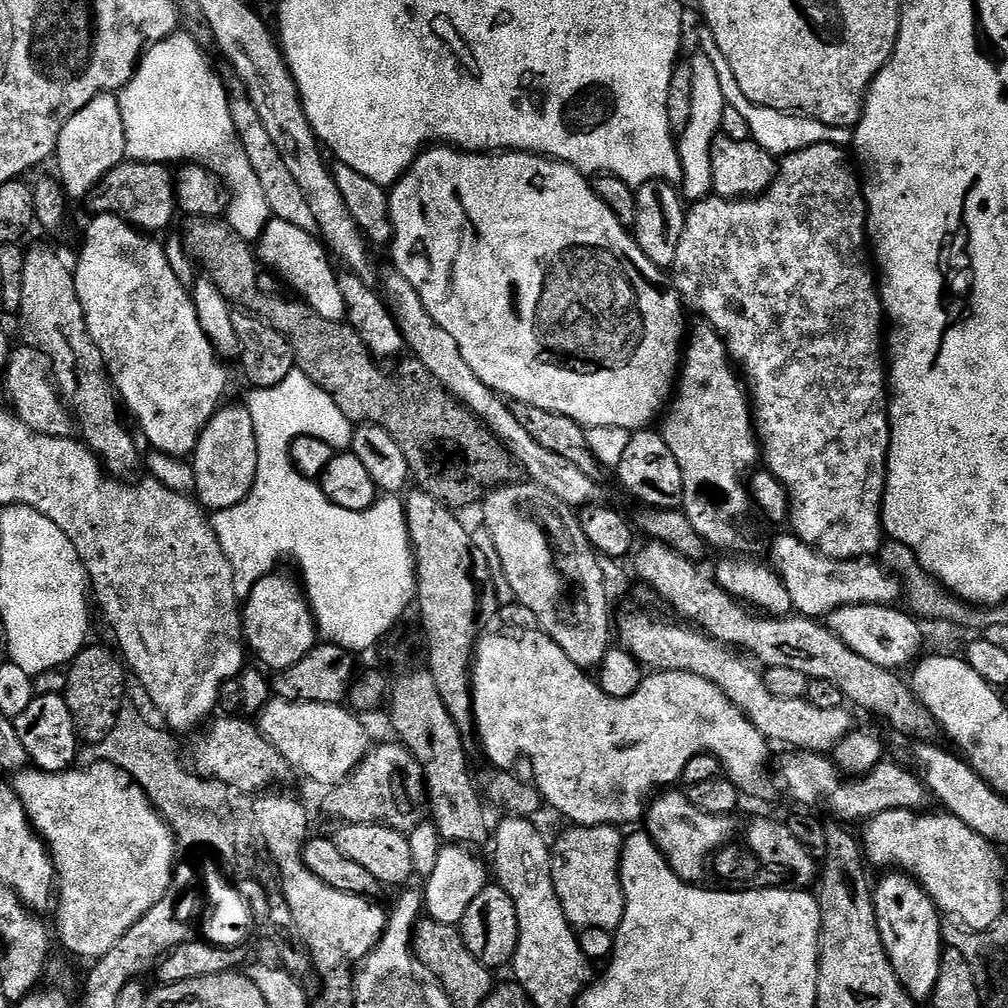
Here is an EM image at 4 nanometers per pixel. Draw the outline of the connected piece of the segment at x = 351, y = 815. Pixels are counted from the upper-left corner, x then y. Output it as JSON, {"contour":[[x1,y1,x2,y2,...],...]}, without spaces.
{"contour":[[400,742,371,749,348,779,331,793,328,808,344,822,384,824,410,834,425,819,426,793,423,768,418,758]]}

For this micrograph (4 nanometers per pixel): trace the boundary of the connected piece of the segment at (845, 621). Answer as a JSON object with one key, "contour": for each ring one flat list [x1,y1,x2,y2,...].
{"contour":[[851,604,827,613,826,623,834,634,838,634,838,638,842,638,842,642,850,646,850,650,854,650,854,654,866,658,866,662,900,670,903,664,911,665,925,651,926,628,914,617,907,616,898,609,899,607,887,604]]}

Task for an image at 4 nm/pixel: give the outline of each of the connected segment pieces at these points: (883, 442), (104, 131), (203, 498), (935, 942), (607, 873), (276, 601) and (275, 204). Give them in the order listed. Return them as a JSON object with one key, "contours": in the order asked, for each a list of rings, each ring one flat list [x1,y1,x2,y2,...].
{"contours":[[[815,144,815,145,814,145,814,146,810,146,810,147,809,147,809,148,803,148,803,149,802,149,802,150,798,150,798,151,797,151,797,152,792,152,792,153,790,153,790,155,789,155,789,156,786,156,786,157,783,157,783,159,781,159,781,160,780,160,780,161,779,161,779,164,778,164,778,171,777,171,777,174,776,174,776,180,775,180,775,182,774,182,774,183,772,183,772,185,771,185,771,186,769,186,769,187,768,187,768,191,767,191,767,192,765,192,765,193,763,193,763,194,761,194,761,195,759,195,759,196,757,196,757,197,755,197,755,198,725,198,725,197,723,197,723,196,718,196,718,195,715,195,715,194,712,194,712,195,709,195,709,196,708,196,708,197,707,197,707,198,705,198,705,199,702,199,702,200,697,200,697,201,695,201,695,203,693,203,693,204,692,204,692,205,691,205,691,207,689,207,689,208,688,208,688,209,687,209,687,212,686,212,686,215,685,215,685,217,684,217,684,229,683,229,683,230,682,230,682,238,681,238,681,239,680,239,680,241,679,241,679,242,678,242,678,250,677,250,677,251,676,251,676,253,675,253,675,254,674,254,674,262,673,262,673,263,672,263,672,266,671,266,671,269,670,269,670,280,671,280,671,283,672,283,672,284,673,284,673,285,674,285,674,287,675,287,675,289,676,289,676,291,677,291,677,292,679,292,679,294,680,294,680,298,681,298,681,301,683,301,683,303,684,303,684,304,685,304,685,305,687,305,687,307,688,307,688,308,689,308,689,309,692,309,692,308,697,308,697,310,698,310,698,311,700,311,700,312,701,312,701,314,702,314,702,315,704,315,704,316,701,316,701,317,703,317,703,319,704,319,704,320,705,320,705,321,707,321,707,323,709,323,709,324,711,324,711,325,712,325,712,327,713,327,713,328,715,328,715,329,716,329,716,331,717,331,717,332,719,332,719,333,720,333,720,335,721,335,721,336,723,336,723,337,724,337,724,342,725,342,725,344,727,344,727,346,728,346,728,351,729,351,729,353,730,353,730,355,731,355,731,357,732,357,732,359,733,359,733,361,735,361,735,363,736,363,736,364,737,364,737,365,739,365,739,367,740,367,740,368,741,368,741,369,743,369,743,368,742,368,742,367,744,367,744,368,745,368,745,370,746,370,746,371,748,371,748,380,749,380,749,381,748,381,748,380,747,380,747,383,748,383,748,384,749,384,749,385,750,385,750,396,751,396,751,399,752,399,752,400,753,400,753,401,754,401,754,427,755,427,755,430,756,430,756,435,757,435,757,437,758,437,758,443,759,443,759,445,760,445,760,447,761,447,761,449,762,449,762,460,763,460,763,463,765,463,765,462,766,462,766,463,768,463,768,464,765,464,765,465,766,465,766,468,767,468,767,471,769,471,769,472,771,472,771,473,772,473,772,475,774,475,774,476,777,476,777,477,778,477,778,479,779,479,779,480,780,480,780,483,781,483,781,484,783,484,783,485,784,485,784,487,785,487,785,489,787,489,787,491,788,491,788,492,789,492,789,493,790,493,790,525,791,525,791,524,792,524,792,528,791,528,791,531,792,531,792,532,793,532,793,533,795,533,795,535,797,535,797,536,799,536,799,537,800,537,800,539,801,539,801,540,803,540,803,541,804,541,804,543,805,543,805,544,810,544,810,545,812,545,812,547,814,547,814,548,819,548,819,549,820,549,820,551,821,551,821,552,823,552,823,553,825,553,825,554,827,554,827,555,829,555,829,556,835,556,835,557,837,557,837,558,856,558,856,557,859,557,859,556,860,556,860,555,861,555,861,554,876,554,876,553,879,553,879,551,880,551,880,549,881,549,881,547,882,547,882,541,883,541,883,540,884,540,884,539,885,539,885,536,886,536,886,533,885,533,885,531,884,531,884,529,883,529,883,527,882,527,882,521,881,521,881,518,880,518,880,509,881,509,881,508,883,508,883,506,884,506,884,483,885,483,885,482,886,482,886,478,887,478,887,477,888,477,888,443,889,443,889,442,890,442,890,434,891,434,891,433,892,433,892,427,891,427,891,426,890,426,890,425,888,425,888,401,889,401,889,399,890,399,890,381,889,381,889,378,888,378,888,373,887,373,887,371,886,371,886,313,885,313,885,310,884,310,884,305,883,305,883,303,882,303,882,297,881,297,881,294,880,294,880,290,879,290,879,287,878,287,878,276,877,276,877,273,876,273,876,272,875,272,875,271,874,271,874,264,873,264,873,261,872,261,872,260,871,260,871,259,870,259,870,241,869,241,869,239,868,239,868,237,867,237,867,235,866,235,866,229,867,229,867,226,868,226,868,206,867,206,867,204,865,204,865,202,864,202,864,190,863,190,863,187,862,187,862,180,861,180,861,177,860,177,860,176,859,176,859,175,858,175,858,172,857,172,857,169,856,169,856,172,855,172,855,170,854,170,854,169,852,169,852,164,853,164,853,161,852,161,852,160,851,160,851,159,850,159,850,156,849,156,849,160,850,160,850,161,848,161,848,156,847,156,847,154,846,154,846,153,844,153,844,152,847,152,847,151,845,151,845,149,844,149,844,148,843,148,843,147,841,147,841,145,838,145,838,144]],[[105,94,94,98,94,102,78,110,78,114,71,116,66,126,62,126,62,134,56,143,54,164,60,167,58,179,73,201,83,196,91,197,106,174,125,163,125,160,126,130,122,126,120,101,115,95]],[[230,404,212,415,198,438,196,451,190,457,195,495,201,505,209,509,212,507,212,510,229,508,231,504,242,502,254,486,254,478,258,474,258,442,254,422,247,407]],[[908,874,888,876,874,888,876,898,876,917,878,930,882,934,882,942,888,951,900,980,909,994,918,1002,929,999,938,982,940,969,940,919,942,913,937,908,925,888,921,888,919,880]],[[611,824,572,826,552,848,554,890,562,902,568,923,577,930,620,927,624,913,624,888,620,884,620,851,625,837]],[[276,575,263,576,250,590,242,608,247,647,256,651,257,658,261,660,257,661,268,670,283,670,294,666,294,662,302,662,302,658,306,658,309,650,318,643,316,619,301,585,295,579,287,580]],[[233,95,228,101,232,126,235,135,237,137,240,135,240,144,244,147,243,159,250,162,256,175,256,182,262,186,262,194,273,217,282,222,291,222,293,226,306,230,306,234,317,235,318,222,314,219,313,211,310,210,310,202,306,202,306,194,302,194,301,187,290,174,286,161,282,158,282,154,278,154,274,142,270,142,270,134,266,131,266,126,262,126,262,118,258,118,258,110,254,110,254,102,250,102,247,95,239,95]]]}

